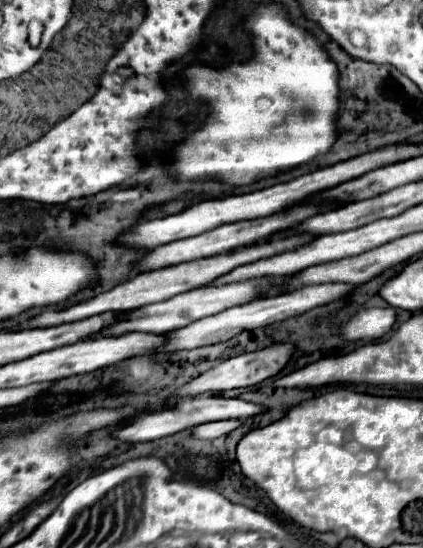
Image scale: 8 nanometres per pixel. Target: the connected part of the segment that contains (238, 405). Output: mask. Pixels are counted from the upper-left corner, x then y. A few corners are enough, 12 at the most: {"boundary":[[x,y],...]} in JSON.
{"boundary":[[225,397],[181,399],[117,431],[149,441],[221,419],[247,419],[265,407]]}

